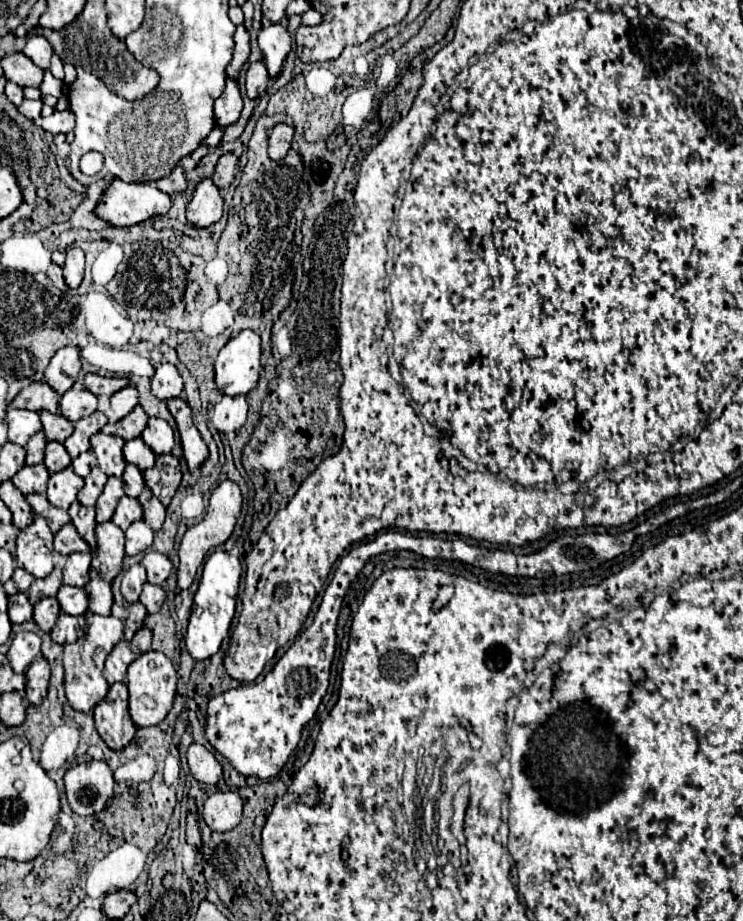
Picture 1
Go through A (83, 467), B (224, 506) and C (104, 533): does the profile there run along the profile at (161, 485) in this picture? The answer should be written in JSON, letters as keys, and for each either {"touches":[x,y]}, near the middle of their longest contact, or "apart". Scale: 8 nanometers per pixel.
{"A":"apart","B":"apart","C":"apart"}

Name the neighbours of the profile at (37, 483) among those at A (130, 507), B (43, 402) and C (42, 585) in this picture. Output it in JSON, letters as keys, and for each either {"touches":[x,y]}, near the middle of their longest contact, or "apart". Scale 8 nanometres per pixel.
{"A":"apart","B":"apart","C":"apart"}

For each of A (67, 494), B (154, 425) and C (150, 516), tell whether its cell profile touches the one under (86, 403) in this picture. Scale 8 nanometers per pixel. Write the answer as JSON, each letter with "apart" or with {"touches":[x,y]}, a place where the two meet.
{"A":"apart","B":"apart","C":"apart"}

